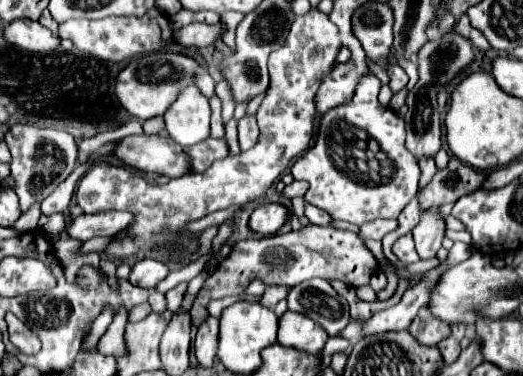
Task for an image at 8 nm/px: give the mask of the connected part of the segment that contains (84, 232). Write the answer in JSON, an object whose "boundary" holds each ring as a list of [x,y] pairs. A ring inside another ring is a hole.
{"boundary":[[[107,211],[107,213],[97,213],[97,215],[79,215],[67,229],[65,233],[71,239],[87,241],[91,237],[105,237],[105,235],[115,235],[117,231],[123,231],[129,223],[133,221],[133,215],[127,211]]]}

